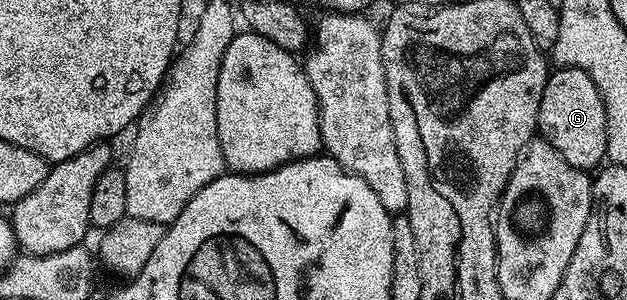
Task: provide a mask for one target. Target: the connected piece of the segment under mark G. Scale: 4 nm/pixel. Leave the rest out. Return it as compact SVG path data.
M559 67L548 74L537 112L537 131L577 169L591 173L607 159L607 114L589 73L576 67Z

